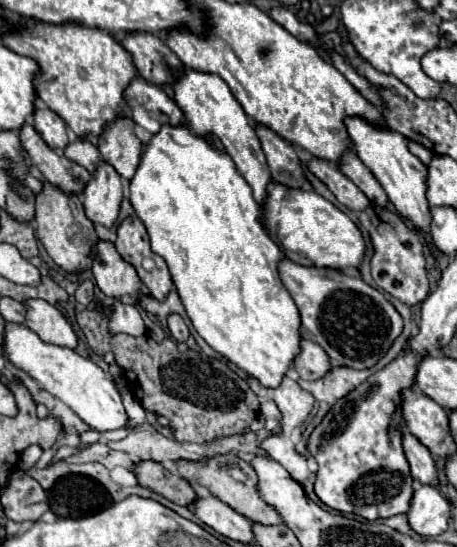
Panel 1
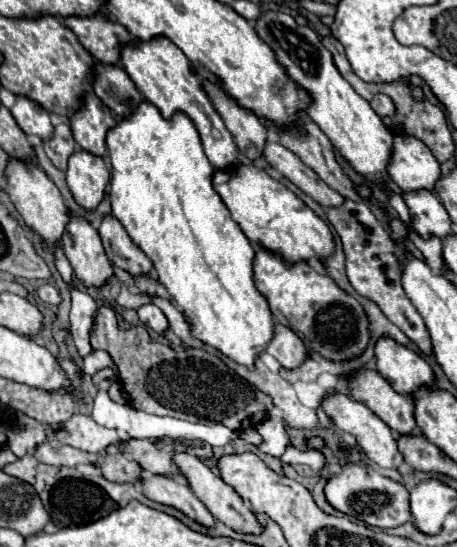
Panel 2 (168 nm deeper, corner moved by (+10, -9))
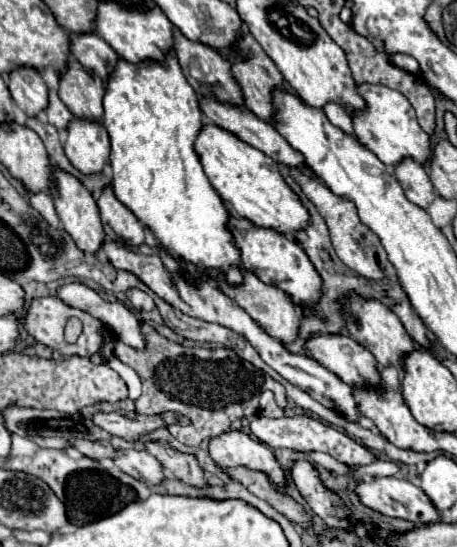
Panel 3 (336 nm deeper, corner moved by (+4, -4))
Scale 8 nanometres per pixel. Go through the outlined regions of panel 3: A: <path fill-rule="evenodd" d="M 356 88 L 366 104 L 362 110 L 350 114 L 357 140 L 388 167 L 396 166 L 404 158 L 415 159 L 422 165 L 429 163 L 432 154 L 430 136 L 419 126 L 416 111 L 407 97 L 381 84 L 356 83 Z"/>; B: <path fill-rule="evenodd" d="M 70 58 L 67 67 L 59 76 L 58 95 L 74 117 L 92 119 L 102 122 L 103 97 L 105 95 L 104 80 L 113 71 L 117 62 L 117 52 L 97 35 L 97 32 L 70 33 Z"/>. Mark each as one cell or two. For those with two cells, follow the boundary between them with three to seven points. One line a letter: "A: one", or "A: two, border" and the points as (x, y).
A: one
B: two, border (70, 56), (72, 55), (103, 80)

